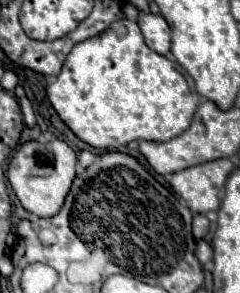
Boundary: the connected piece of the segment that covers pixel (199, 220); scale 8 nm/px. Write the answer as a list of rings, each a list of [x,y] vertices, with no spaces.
[[[196,214],[194,216],[194,238],[200,240],[204,238],[208,232],[208,218],[204,214]]]

